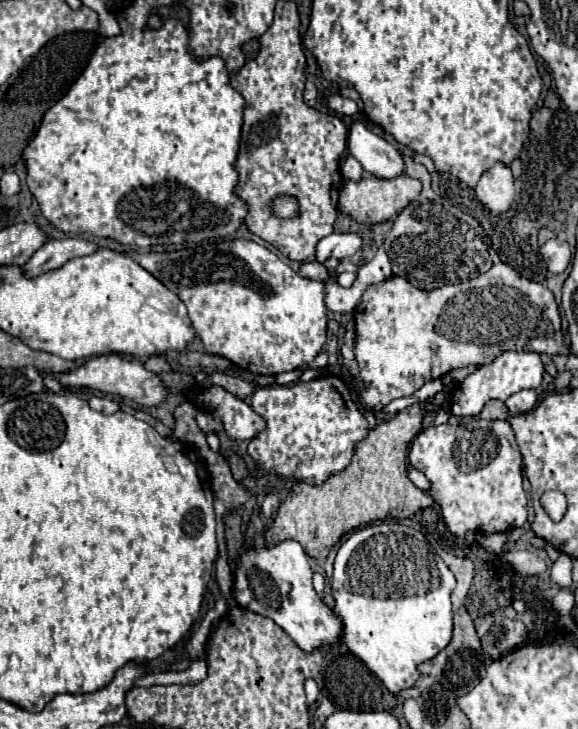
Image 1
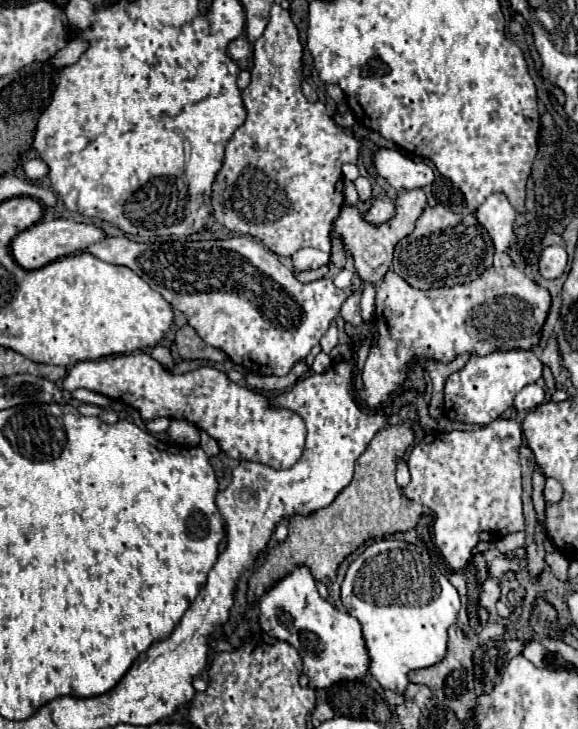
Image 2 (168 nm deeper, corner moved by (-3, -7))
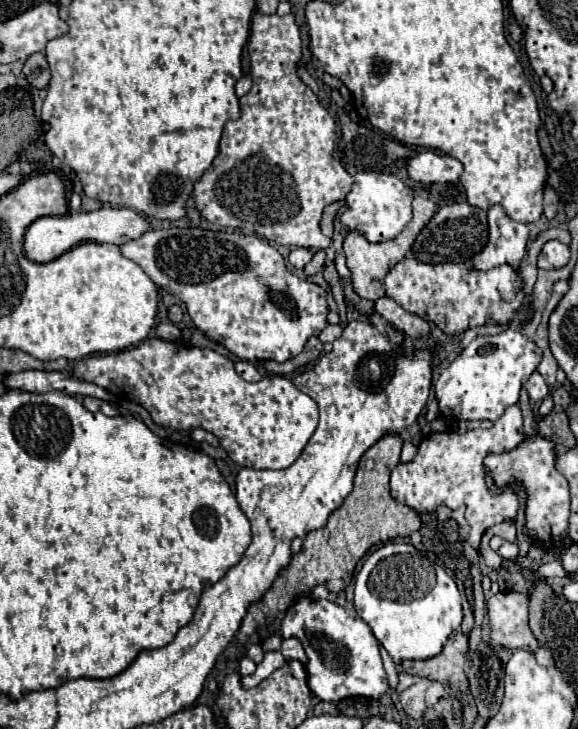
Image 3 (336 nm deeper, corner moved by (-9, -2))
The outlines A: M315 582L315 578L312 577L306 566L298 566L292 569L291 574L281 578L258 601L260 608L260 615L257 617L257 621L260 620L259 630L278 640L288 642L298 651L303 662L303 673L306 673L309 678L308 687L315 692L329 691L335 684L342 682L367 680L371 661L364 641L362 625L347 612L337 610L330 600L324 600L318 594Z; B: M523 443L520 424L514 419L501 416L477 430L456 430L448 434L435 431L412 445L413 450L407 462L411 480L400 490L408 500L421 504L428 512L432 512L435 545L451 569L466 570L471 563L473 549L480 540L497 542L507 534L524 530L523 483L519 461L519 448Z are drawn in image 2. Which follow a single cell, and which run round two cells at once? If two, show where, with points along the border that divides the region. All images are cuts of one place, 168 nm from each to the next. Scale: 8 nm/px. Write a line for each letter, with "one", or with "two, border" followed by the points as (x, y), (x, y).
A: one
B: one

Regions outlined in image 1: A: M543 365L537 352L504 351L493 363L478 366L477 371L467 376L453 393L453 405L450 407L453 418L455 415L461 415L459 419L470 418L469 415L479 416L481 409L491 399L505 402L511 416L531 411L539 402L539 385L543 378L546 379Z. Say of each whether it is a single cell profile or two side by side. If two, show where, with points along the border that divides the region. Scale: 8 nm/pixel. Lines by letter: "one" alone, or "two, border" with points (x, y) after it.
A: two, border (538, 391), (533, 388), (521, 389), (513, 392), (503, 401)

